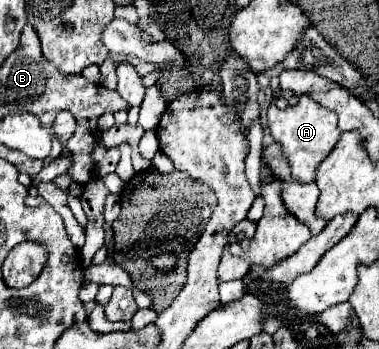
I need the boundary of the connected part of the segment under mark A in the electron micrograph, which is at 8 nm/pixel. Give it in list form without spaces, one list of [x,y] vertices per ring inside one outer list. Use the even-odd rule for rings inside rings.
[[[307,95],[299,97],[295,105],[289,105],[285,109],[279,109],[275,105],[267,111],[267,125],[271,137],[281,145],[283,157],[289,161],[291,175],[299,183],[313,183],[315,181],[315,169],[317,165],[333,151],[337,145],[341,131],[337,127],[337,115],[333,111],[323,109]]]

